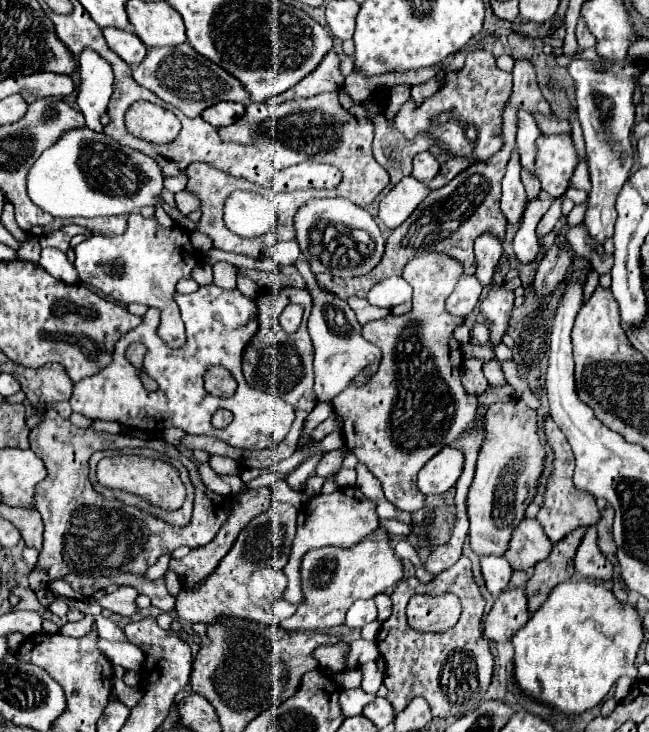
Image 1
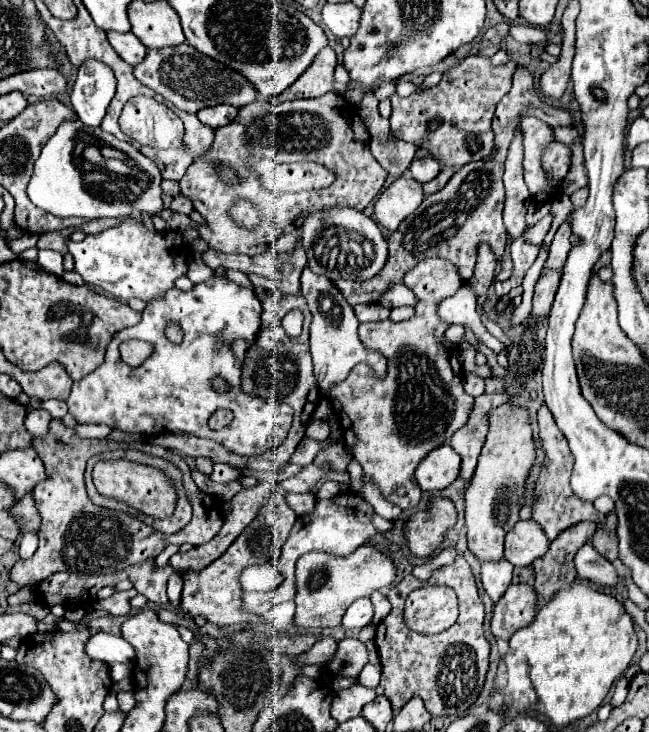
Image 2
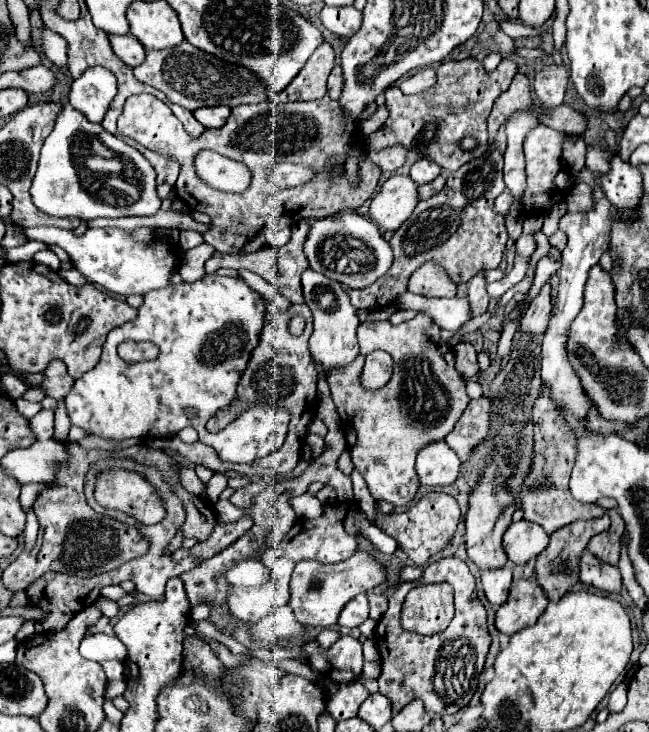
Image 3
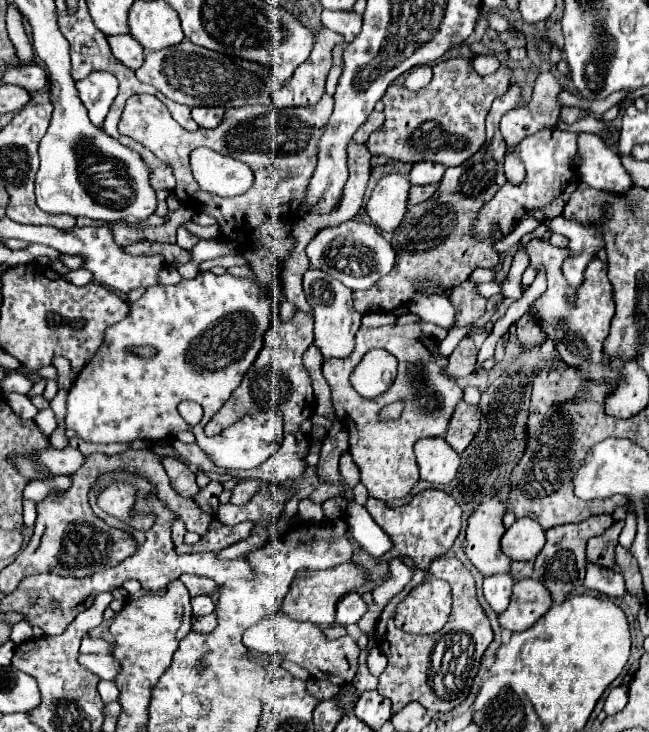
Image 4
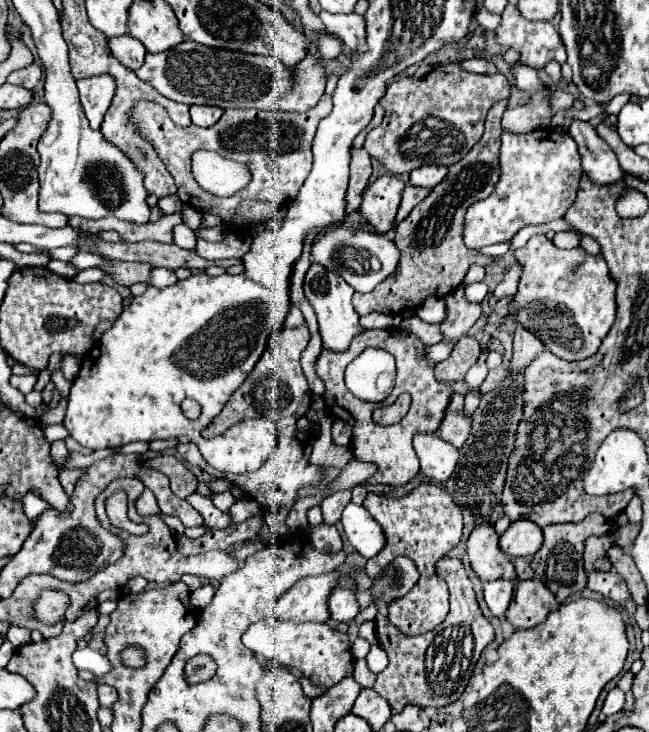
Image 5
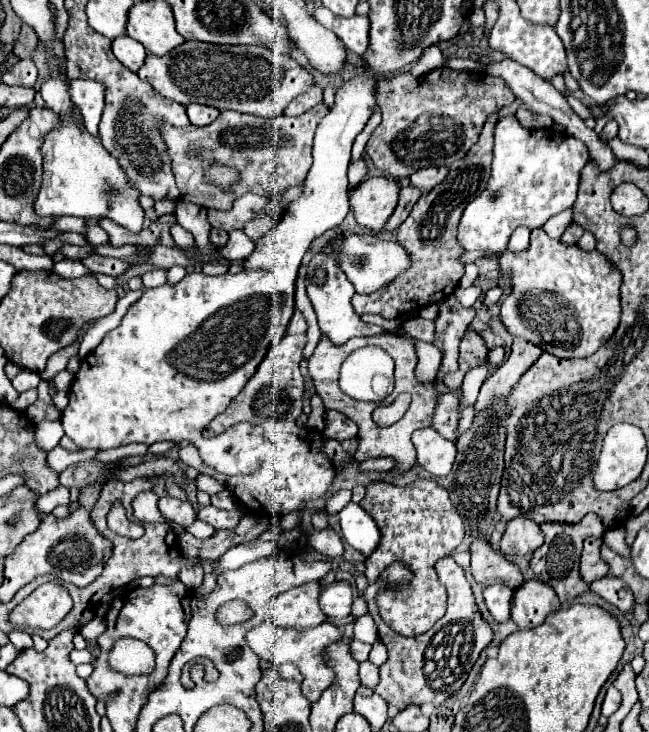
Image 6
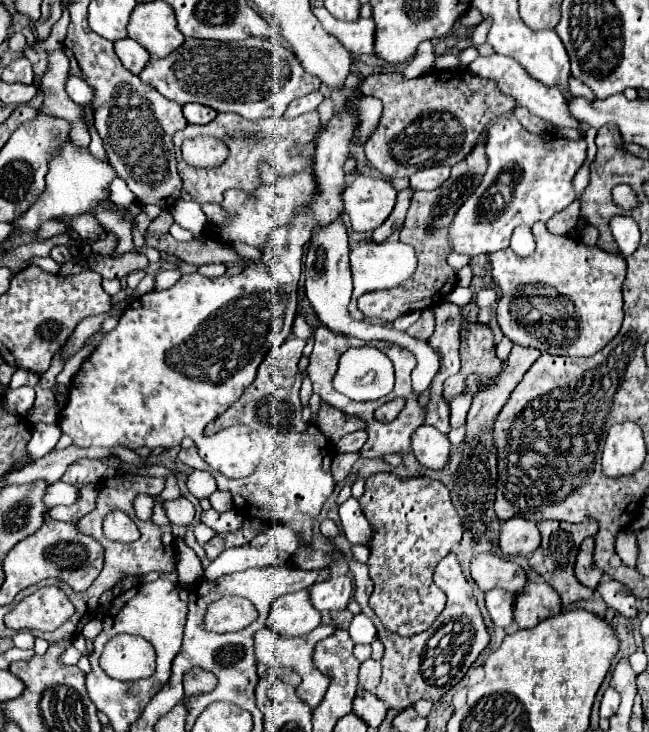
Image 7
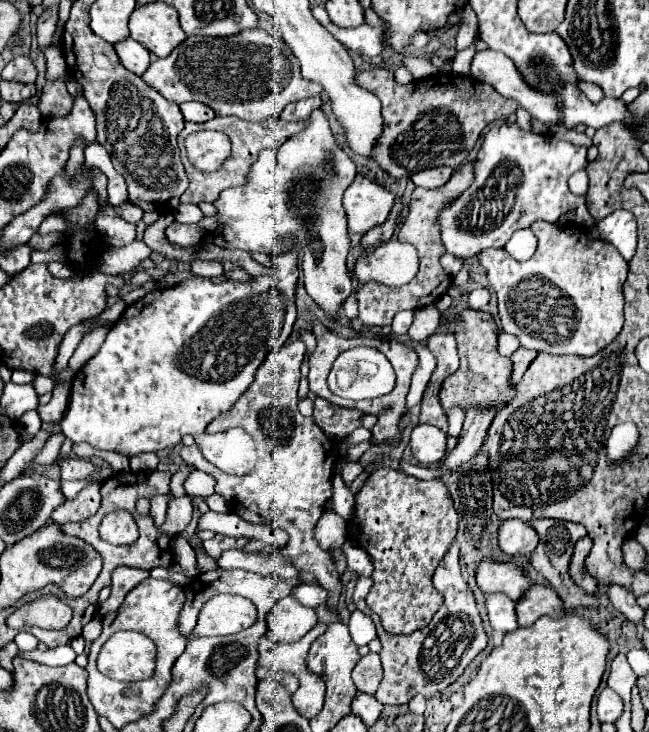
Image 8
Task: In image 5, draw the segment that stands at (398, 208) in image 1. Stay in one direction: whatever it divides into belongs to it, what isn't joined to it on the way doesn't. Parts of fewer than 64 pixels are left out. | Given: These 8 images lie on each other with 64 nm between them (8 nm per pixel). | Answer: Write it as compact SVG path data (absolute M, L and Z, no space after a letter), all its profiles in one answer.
M384 174L368 184L362 192L362 204L358 212L376 232L386 234L390 228L394 228L394 218L400 206L404 186L406 184L398 180L398 176Z

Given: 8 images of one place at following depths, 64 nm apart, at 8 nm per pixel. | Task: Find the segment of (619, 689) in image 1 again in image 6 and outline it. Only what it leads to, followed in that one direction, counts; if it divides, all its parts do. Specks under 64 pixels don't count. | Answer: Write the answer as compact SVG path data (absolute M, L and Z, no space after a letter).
M610 686L604 696L604 702L602 702L602 716L612 716L620 706L620 698L622 698L620 692L614 686Z

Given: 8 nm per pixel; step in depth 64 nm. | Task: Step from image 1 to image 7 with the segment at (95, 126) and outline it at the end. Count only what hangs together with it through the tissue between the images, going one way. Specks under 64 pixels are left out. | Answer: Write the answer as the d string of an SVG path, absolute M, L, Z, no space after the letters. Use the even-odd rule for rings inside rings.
M70 76L70 78L68 78L68 84L66 84L66 92L68 92L68 96L70 96L76 104L92 106L92 88L90 88L84 80L80 80L80 78L76 78L76 76ZM90 124L90 136L92 136L92 142L90 142L90 146L88 146L88 152L92 152L94 156L100 156L100 160L104 160L108 154L106 154L106 150L104 150L104 146L102 146L102 140L100 140L100 136L96 134L96 128Z

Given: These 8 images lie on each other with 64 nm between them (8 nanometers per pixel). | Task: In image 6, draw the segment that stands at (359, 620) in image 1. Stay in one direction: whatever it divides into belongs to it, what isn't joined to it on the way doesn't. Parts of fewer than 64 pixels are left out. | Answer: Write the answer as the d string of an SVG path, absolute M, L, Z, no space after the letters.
M334 580L330 584L320 584L320 608L330 618L346 618L352 604L352 586L348 580Z

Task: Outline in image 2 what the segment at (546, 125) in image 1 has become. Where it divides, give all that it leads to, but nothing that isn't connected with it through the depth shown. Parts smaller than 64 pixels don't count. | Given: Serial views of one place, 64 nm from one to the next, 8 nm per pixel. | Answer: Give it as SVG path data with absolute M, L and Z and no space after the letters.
M554 128L554 134L560 142L568 144L568 148L572 148L572 144L580 144L582 142L582 136L576 128Z

